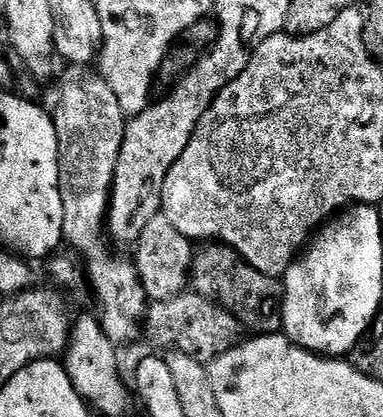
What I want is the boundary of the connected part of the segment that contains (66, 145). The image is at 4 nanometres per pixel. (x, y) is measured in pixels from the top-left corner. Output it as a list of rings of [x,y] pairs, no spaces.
[[[71,66],[66,70],[68,72],[63,76],[63,93],[59,96],[59,105],[53,108],[59,147],[59,189],[61,206],[65,210],[63,238],[68,245],[71,243],[73,247],[79,248],[84,262],[87,263],[87,276],[91,279],[91,288],[95,291],[96,298],[99,299],[97,319],[103,326],[104,334],[112,344],[122,346],[141,336],[149,307],[134,259],[127,257],[126,260],[125,257],[111,252],[112,245],[105,235],[107,207],[111,204],[111,183],[117,170],[117,158],[121,154],[125,117],[117,102],[117,94],[113,94],[109,82],[98,71],[90,72],[92,69],[87,66]]]

